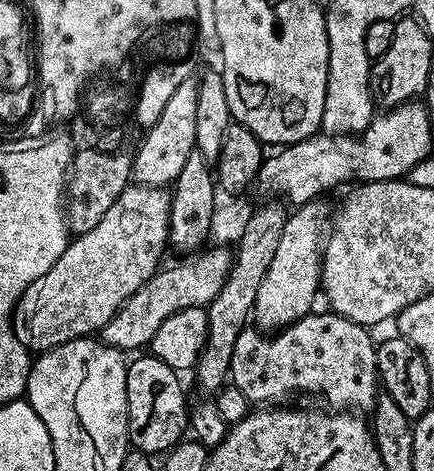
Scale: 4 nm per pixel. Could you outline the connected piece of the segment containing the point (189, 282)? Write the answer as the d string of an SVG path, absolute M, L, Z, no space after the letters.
M209 249L179 260L182 261L179 265L159 268L148 279L148 283L144 283L144 287L133 293L116 311L116 315L108 319L100 331L101 340L123 351L142 351L149 346L152 335L156 335L160 323L164 323L168 315L176 315L176 311L184 311L188 307L209 305L220 293L220 287L224 287L232 264L231 250Z

